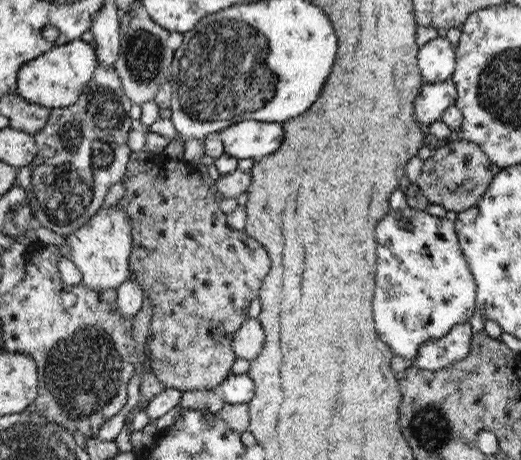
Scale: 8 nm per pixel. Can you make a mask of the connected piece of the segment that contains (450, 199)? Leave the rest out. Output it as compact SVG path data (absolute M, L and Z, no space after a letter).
M454 138L432 148L431 156L423 162L416 184L428 202L460 213L475 207L484 198L500 170L501 167L490 160L476 143Z

